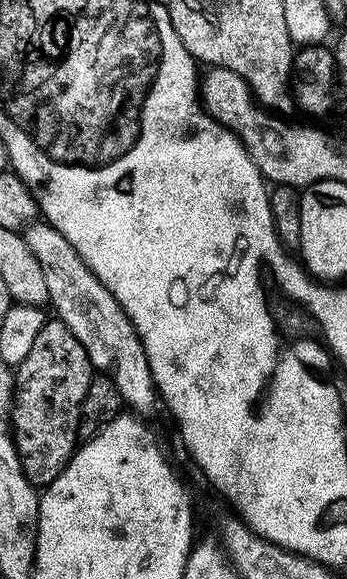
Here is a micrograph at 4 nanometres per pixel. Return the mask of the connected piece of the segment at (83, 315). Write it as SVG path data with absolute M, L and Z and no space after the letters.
M33 223L23 230L22 236L38 261L38 267L42 267L42 275L46 275L49 296L57 297L55 316L66 323L66 327L70 327L70 335L74 335L74 339L86 347L93 370L111 379L114 387L118 387L121 402L129 410L140 415L150 412L158 405L156 384L144 345L131 319L110 295L108 288L88 270L86 263L76 254L76 249L70 247L68 240L53 225Z

